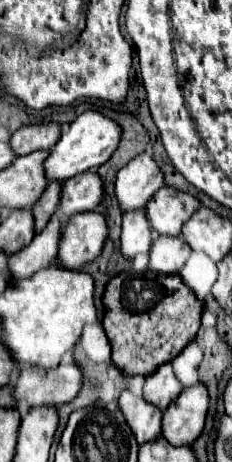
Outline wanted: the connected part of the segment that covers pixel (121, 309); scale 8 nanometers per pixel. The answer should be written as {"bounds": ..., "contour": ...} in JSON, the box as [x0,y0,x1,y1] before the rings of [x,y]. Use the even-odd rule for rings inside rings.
{"bounds":[104,271,204,375],"contour":[[[124,271],[110,279],[104,293],[104,331],[112,345],[112,361],[126,375],[148,375],[156,367],[170,363],[194,341],[204,301],[182,281],[180,275],[152,275],[152,271]]]}

